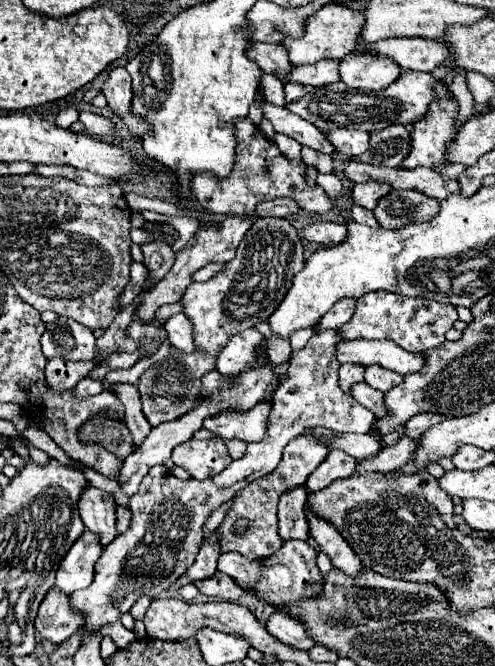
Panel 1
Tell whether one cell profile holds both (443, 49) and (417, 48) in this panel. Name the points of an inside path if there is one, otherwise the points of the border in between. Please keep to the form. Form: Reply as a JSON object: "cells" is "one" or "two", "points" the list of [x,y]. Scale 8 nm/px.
{"cells":"one","points":[[429,52]]}

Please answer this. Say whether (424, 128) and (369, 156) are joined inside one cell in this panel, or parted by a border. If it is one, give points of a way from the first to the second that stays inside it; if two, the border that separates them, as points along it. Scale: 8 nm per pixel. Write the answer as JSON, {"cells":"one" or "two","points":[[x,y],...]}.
{"cells":"two","points":[[399,167],[399,165],[402,163],[402,160],[404,160],[404,158],[406,158],[406,156],[408,156],[408,154],[410,153],[410,126]]}

